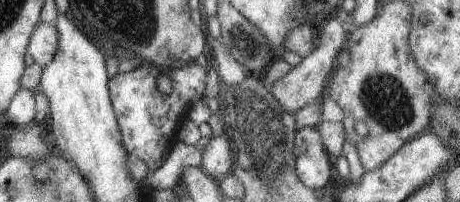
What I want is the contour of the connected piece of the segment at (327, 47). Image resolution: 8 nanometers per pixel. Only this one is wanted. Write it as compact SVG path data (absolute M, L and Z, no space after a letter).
M329 19L324 24L324 28L322 28L318 45L310 51L310 54L302 57L301 62L293 66L283 78L278 78L272 82L268 90L287 113L293 114L294 111L310 104L312 101L316 101L322 96L324 80L330 74L330 70L337 66L336 55L339 51L346 48L346 32L347 26L336 19Z

